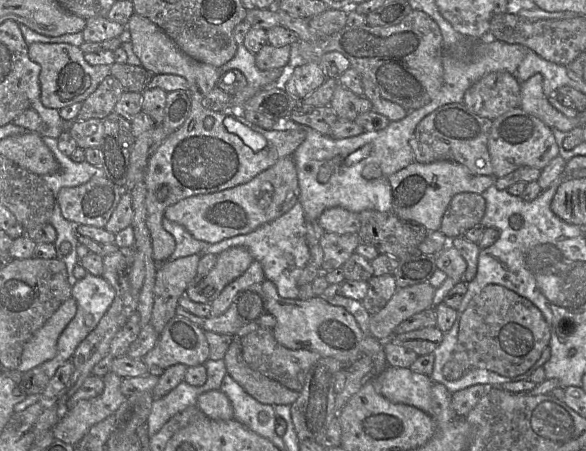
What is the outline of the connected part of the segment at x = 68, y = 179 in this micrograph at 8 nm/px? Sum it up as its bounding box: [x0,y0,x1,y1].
[40,136,105,198]

